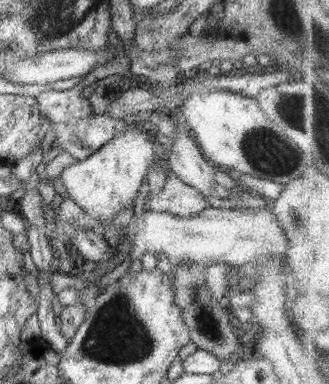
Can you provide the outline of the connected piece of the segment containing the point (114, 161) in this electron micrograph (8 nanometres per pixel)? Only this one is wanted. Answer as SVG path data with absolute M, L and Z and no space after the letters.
M131 125L99 148L98 152L64 168L59 175L69 197L85 210L86 214L102 222L102 226L112 221L121 210L134 206L134 199L144 184L147 168L155 163L159 156L155 150L157 141L150 141L151 132L143 132Z

